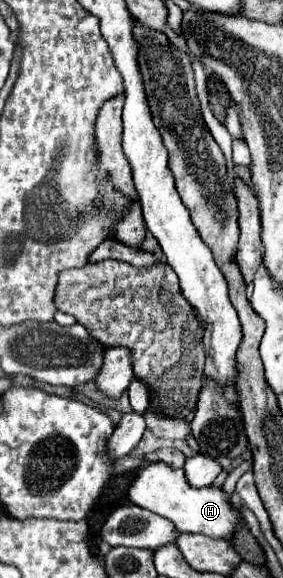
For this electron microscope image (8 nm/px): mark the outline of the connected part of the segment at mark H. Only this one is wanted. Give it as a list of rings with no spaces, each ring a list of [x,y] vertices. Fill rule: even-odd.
[[[152,463],[148,467],[142,467],[128,489],[128,499],[134,505],[140,505],[148,511],[154,511],[174,523],[174,527],[180,533],[202,533],[212,539],[226,539],[232,541],[236,533],[240,533],[240,525],[244,523],[244,517],[240,511],[232,505],[228,495],[222,487],[204,487],[196,489],[188,485],[188,479],[184,477],[184,469],[172,469],[166,463]]]

